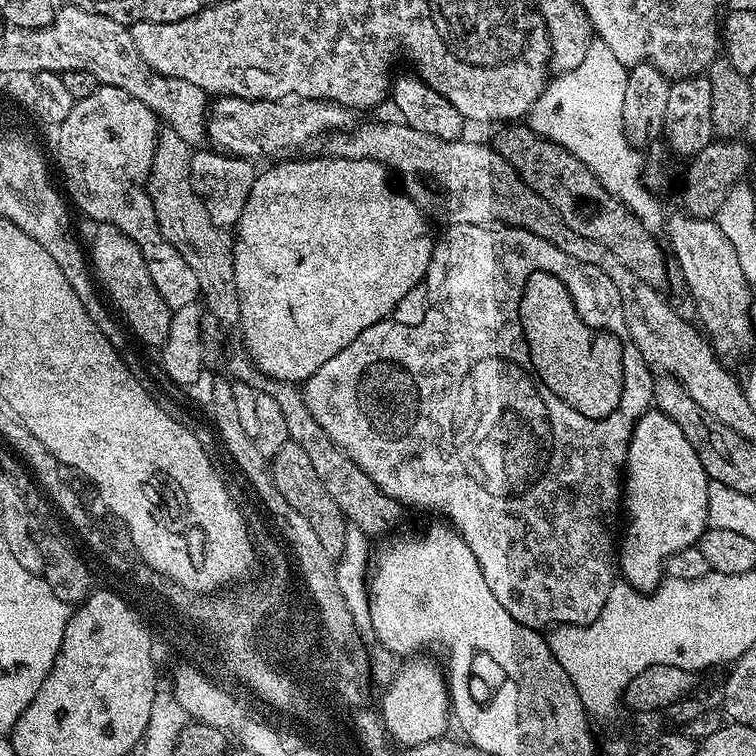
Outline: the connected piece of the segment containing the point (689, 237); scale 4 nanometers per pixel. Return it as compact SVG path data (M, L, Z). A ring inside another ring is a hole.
M679 215L667 217L667 247L670 249L671 259L672 256L676 259L680 276L692 295L692 304L696 307L697 318L700 319L699 327L706 333L712 351L717 356L740 356L748 344L748 335L752 332L753 289L746 274L742 274L742 266L738 266L738 253L734 251L730 238L722 234L715 219L703 220L697 216Z

